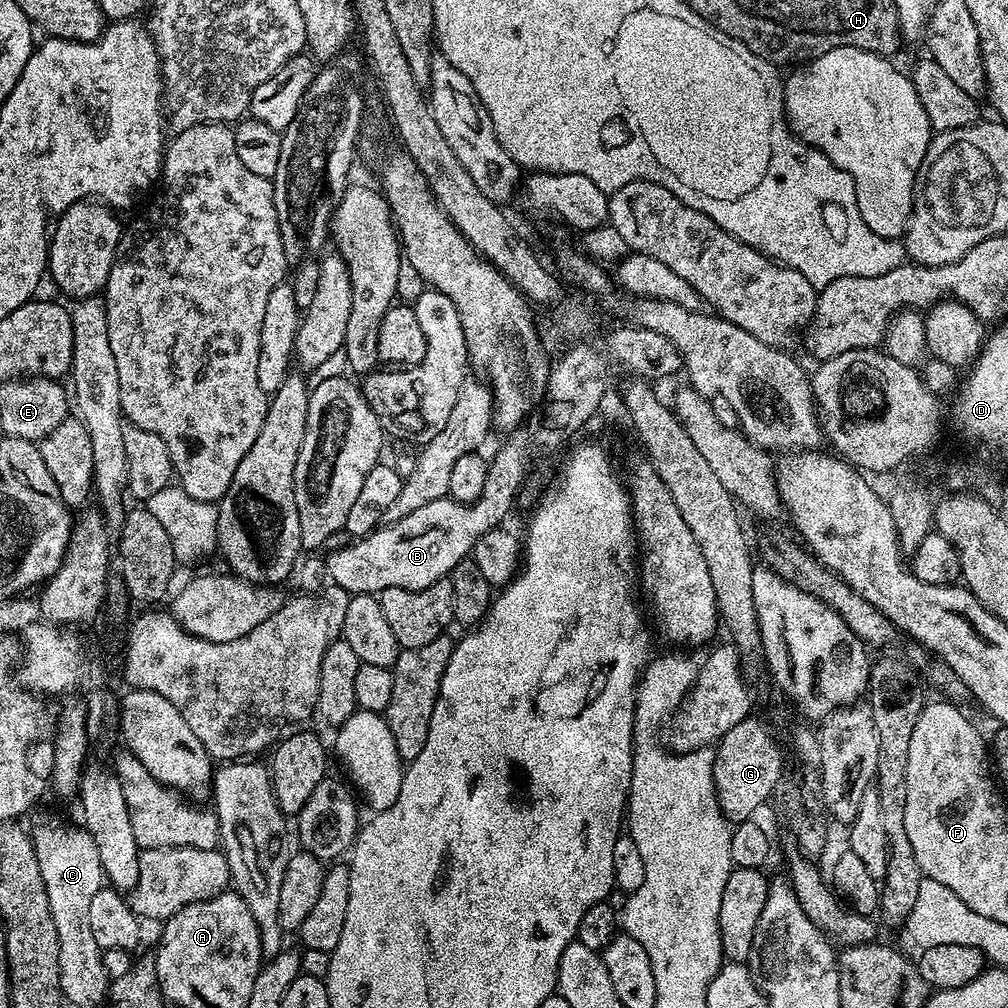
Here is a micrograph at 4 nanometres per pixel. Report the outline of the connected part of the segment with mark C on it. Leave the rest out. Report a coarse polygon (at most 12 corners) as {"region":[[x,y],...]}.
{"region":[[83,826],[30,835],[58,930],[63,999],[100,1004],[110,979],[87,908],[106,884]]}

